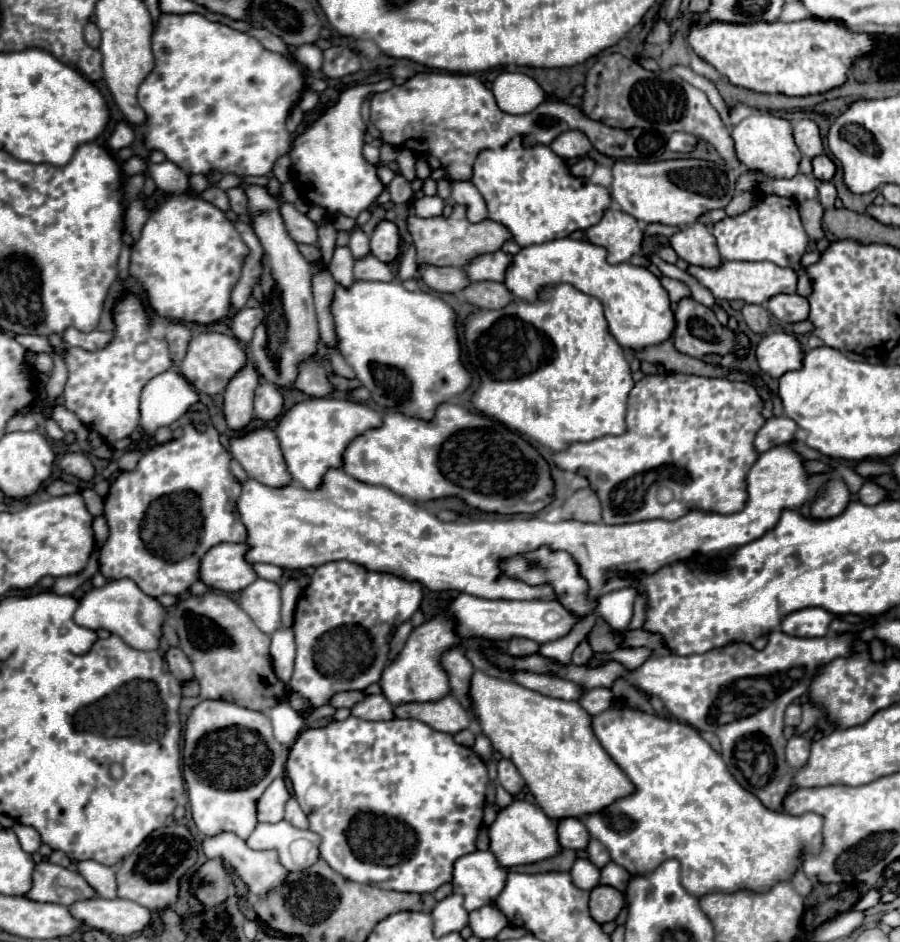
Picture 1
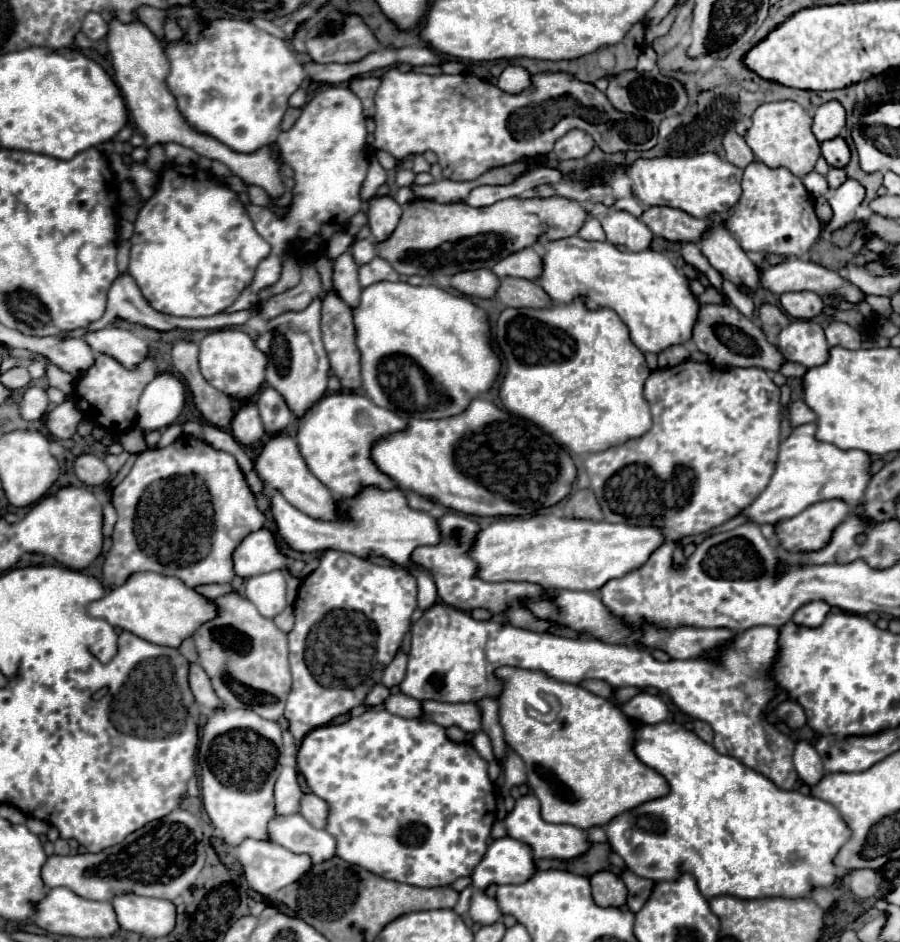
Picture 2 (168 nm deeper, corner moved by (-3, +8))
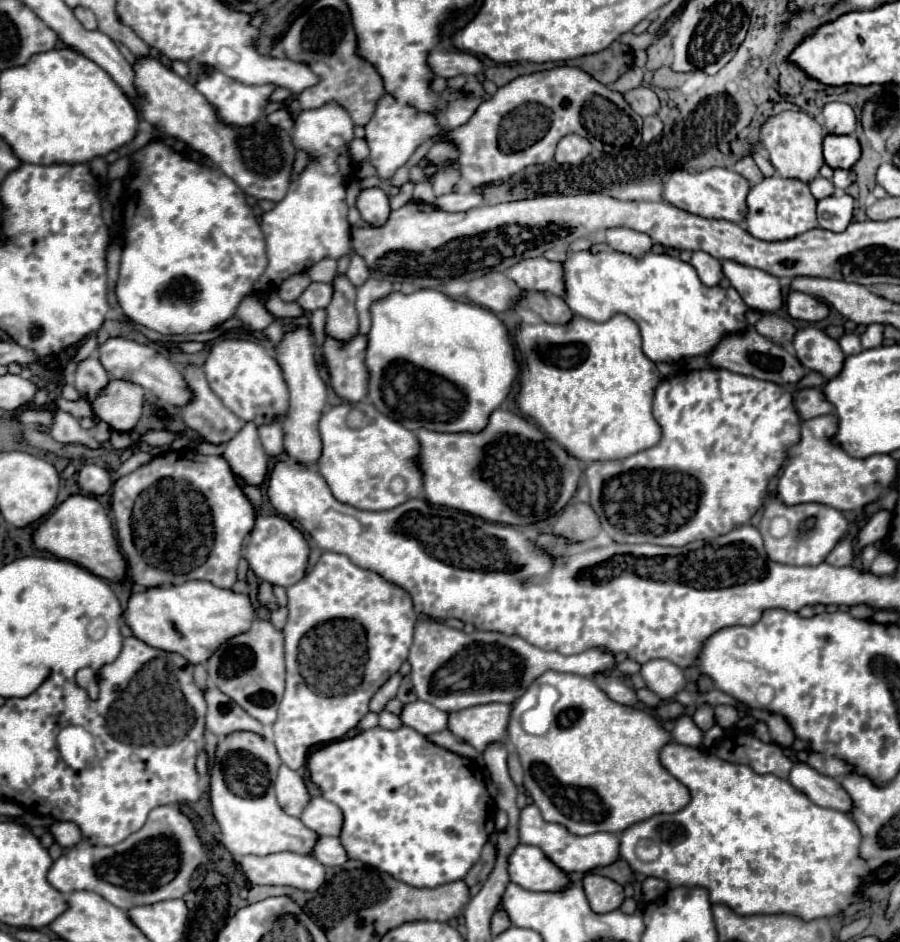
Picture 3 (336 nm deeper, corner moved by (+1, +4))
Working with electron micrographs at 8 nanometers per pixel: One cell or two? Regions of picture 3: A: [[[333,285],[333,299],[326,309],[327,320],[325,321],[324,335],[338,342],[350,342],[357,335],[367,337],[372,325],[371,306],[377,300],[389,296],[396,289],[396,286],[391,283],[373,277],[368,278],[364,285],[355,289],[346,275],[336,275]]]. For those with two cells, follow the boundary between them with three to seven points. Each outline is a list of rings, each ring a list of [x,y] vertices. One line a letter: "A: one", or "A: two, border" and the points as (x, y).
A: two, border (356, 289), (355, 309), (360, 334)

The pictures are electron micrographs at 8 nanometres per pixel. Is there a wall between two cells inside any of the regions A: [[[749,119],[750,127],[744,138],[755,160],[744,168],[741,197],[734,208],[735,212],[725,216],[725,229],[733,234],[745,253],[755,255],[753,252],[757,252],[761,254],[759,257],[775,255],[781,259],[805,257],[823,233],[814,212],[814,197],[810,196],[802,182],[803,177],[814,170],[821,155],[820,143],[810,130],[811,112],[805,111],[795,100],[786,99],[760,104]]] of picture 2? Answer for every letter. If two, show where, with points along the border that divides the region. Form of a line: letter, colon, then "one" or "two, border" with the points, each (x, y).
A: two, border (755, 160), (762, 161), (769, 167), (785, 167), (801, 179)

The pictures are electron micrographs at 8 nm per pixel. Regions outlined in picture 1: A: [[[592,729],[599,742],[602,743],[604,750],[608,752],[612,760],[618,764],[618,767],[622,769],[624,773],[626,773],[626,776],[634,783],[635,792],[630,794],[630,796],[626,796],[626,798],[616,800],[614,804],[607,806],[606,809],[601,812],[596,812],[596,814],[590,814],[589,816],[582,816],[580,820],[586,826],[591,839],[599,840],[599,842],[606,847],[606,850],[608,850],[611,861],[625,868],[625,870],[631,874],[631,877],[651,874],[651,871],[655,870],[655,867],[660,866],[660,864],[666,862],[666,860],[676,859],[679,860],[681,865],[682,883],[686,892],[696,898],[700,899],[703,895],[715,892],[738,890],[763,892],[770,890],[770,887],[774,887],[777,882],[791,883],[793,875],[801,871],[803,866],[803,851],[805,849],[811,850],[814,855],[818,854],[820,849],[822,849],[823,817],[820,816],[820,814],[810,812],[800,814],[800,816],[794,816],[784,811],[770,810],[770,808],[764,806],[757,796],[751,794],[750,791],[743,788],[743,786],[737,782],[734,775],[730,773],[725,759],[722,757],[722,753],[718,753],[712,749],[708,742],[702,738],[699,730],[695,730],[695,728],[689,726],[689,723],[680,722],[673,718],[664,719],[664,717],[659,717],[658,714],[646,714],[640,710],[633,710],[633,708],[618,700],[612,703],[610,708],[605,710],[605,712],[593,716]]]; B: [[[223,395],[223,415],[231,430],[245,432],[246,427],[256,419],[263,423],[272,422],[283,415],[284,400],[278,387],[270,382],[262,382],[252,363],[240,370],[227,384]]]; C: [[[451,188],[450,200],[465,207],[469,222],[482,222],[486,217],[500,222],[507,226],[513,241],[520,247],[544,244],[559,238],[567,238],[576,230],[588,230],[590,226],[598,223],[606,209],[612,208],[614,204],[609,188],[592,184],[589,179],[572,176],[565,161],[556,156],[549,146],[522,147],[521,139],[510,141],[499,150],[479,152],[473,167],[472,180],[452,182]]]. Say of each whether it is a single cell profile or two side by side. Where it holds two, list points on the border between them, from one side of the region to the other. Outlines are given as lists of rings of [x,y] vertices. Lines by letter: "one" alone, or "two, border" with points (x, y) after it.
A: one
B: two, border (261, 381), (254, 390), (252, 401), (255, 418)
C: two, border (471, 181), (486, 204), (487, 217)

